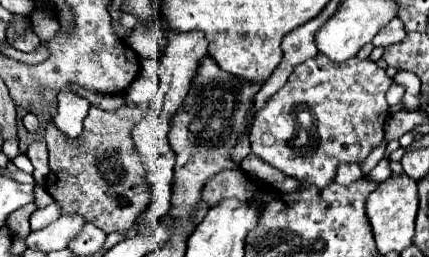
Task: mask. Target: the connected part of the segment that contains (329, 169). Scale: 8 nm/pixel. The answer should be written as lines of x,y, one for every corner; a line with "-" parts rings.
315,55
313,59
297,65
285,87
267,101
261,113
257,113
257,121
253,121
253,133
249,133
251,149
259,159
267,161
285,175
315,187
327,187
329,183
333,183
339,165
361,165
369,157
369,153
383,141
383,125
389,115
385,93
391,83
393,79
387,77
385,69
371,59
359,61
357,57
353,57
345,63
333,63
327,57

